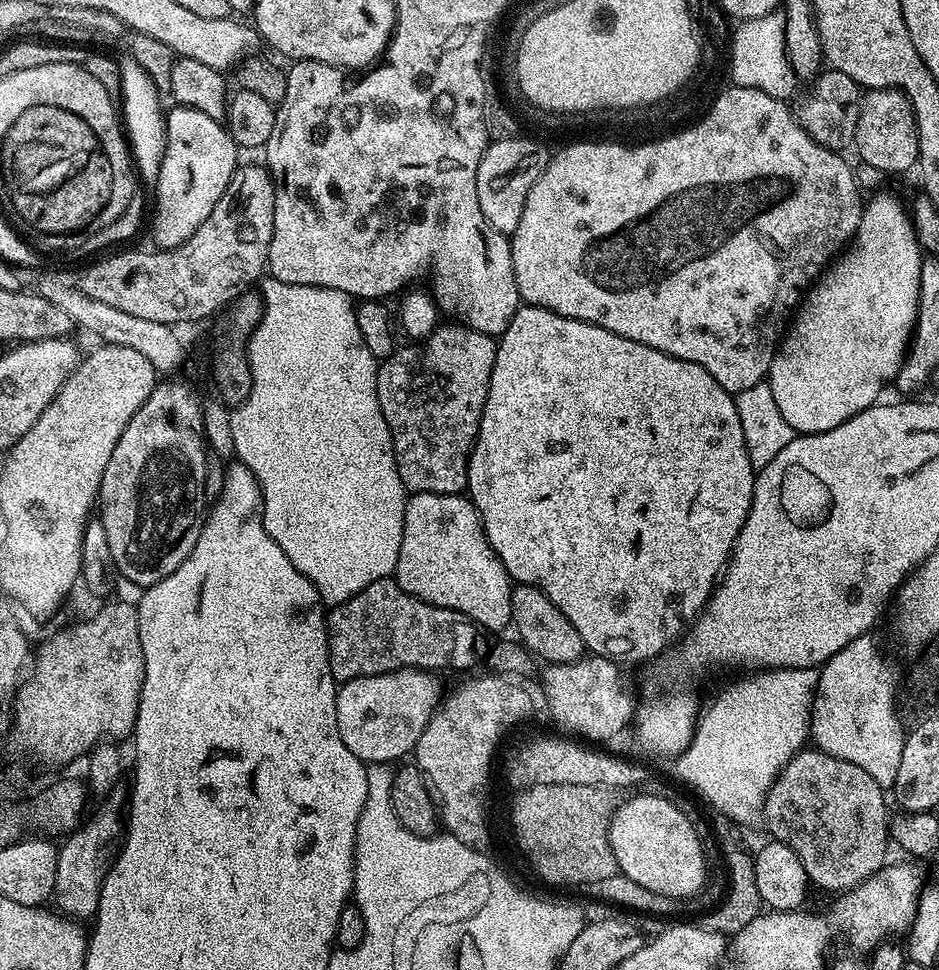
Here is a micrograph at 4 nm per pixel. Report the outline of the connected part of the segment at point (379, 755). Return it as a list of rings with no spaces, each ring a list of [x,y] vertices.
[[[399,668],[396,672],[387,672],[366,678],[354,678],[343,681],[336,690],[336,709],[338,710],[338,734],[342,734],[342,742],[346,742],[346,750],[354,754],[365,765],[391,765],[392,760],[400,762],[404,755],[415,749],[418,738],[422,738],[422,730],[426,722],[430,722],[432,713],[436,711],[442,698],[439,675],[422,668]]]

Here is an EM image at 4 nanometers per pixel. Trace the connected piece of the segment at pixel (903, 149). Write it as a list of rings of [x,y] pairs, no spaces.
[[[874,88],[863,93],[856,127],[854,149],[863,163],[885,174],[908,172],[917,167],[920,159],[916,119],[910,102],[898,88]]]

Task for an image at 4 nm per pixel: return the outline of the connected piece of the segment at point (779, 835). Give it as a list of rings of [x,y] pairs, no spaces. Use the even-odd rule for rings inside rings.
[[[808,746],[797,752],[795,756],[791,756],[788,759],[788,765],[776,775],[776,781],[772,783],[766,794],[762,824],[768,827],[767,835],[771,839],[790,846],[790,850],[794,850],[794,854],[798,854],[798,858],[802,858],[802,866],[806,866],[808,879],[815,887],[817,884],[818,887],[832,892],[831,894],[840,894],[853,888],[856,884],[861,884],[863,880],[880,871],[889,859],[887,856],[888,848],[890,849],[890,811],[888,812],[888,804],[884,801],[884,796],[886,796],[885,789],[880,788],[878,782],[874,782],[874,778],[870,778],[870,774],[866,774],[866,770],[861,770],[860,767],[854,766],[850,762],[842,762],[842,758],[834,758],[830,754],[821,752],[815,746]]]

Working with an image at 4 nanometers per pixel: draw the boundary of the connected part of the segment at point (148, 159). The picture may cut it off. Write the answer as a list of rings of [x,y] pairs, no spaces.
[[[130,52],[124,57],[119,57],[120,73],[122,74],[123,94],[120,102],[122,105],[122,120],[128,137],[135,169],[139,179],[155,187],[161,174],[162,158],[167,148],[167,119],[164,109],[160,104],[161,95],[157,92],[153,80],[149,78],[138,60]]]

